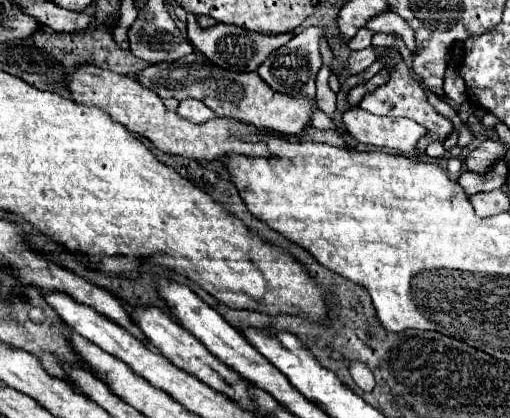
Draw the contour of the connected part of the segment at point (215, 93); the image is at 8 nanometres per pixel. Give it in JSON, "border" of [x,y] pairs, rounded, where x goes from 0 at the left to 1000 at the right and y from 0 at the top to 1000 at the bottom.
{"border":[[[380,122],[369,136],[353,136],[337,151],[294,156],[271,179],[271,194],[282,208],[306,218],[318,237],[341,232],[357,242],[369,232],[384,232],[400,242],[427,280],[459,280],[478,294],[494,294],[502,304],[533,309],[557,323],[592,318],[604,304],[604,280],[612,280],[612,261],[624,261],[620,232],[565,232],[525,208],[506,175],[459,175],[447,165],[431,165],[416,156],[416,146],[408,146],[392,122]]]}

